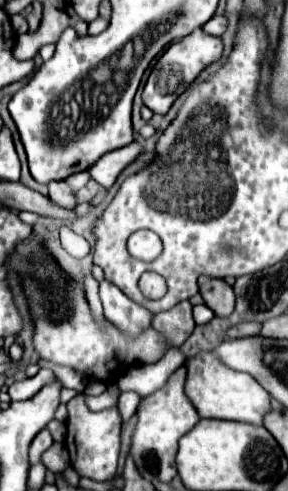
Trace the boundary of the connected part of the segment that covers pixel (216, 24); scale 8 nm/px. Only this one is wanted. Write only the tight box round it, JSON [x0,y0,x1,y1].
[203,16,227,36]

